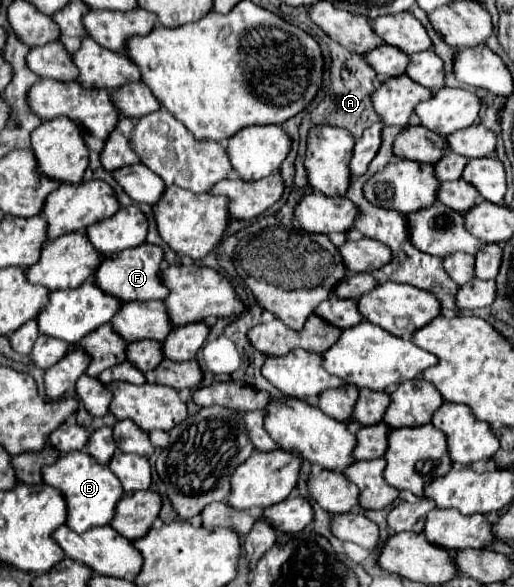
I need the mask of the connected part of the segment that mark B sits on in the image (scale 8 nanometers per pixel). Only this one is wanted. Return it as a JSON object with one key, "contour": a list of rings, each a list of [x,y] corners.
{"contour":[[[69,451],[61,455],[55,461],[55,465],[49,465],[49,469],[45,469],[45,483],[61,489],[61,493],[65,495],[67,499],[65,525],[69,525],[77,533],[85,533],[91,527],[109,525],[115,517],[115,507],[123,497],[121,481],[117,481],[113,471],[107,465],[99,465],[85,451]]]}

